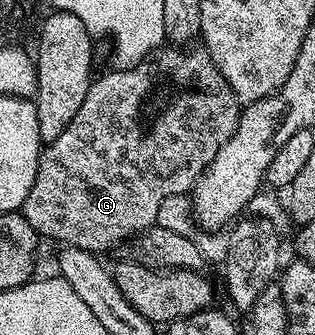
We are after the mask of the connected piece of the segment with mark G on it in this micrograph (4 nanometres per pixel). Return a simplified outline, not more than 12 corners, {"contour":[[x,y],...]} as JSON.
{"contour":[[207,47],[92,81],[22,215],[114,251],[239,123]]}

